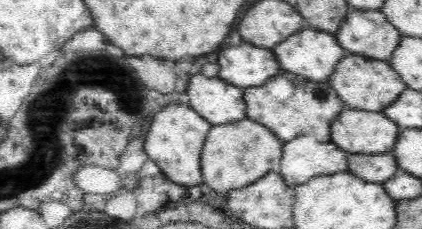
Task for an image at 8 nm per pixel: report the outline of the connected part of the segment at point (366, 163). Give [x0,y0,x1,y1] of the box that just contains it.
[347,151,400,184]

